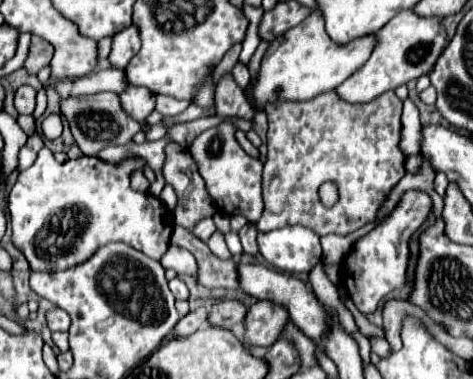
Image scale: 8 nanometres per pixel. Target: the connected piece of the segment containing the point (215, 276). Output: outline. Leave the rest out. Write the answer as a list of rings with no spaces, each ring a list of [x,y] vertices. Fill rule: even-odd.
[[[171,235],[171,243],[179,245],[187,251],[193,253],[193,257],[197,259],[199,265],[199,273],[197,273],[197,281],[209,289],[213,287],[223,287],[223,289],[239,289],[239,281],[237,281],[237,269],[235,263],[225,263],[221,259],[217,259],[209,247],[195,235]]]

